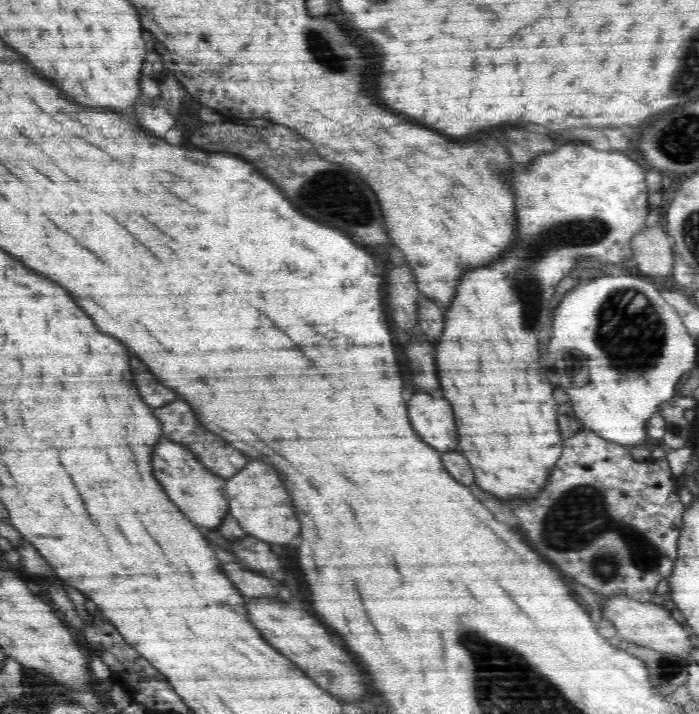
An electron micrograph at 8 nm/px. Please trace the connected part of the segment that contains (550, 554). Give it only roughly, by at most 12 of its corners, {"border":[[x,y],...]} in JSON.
{"border":[[582,428],[512,504],[596,594],[659,600],[683,504],[666,460]]}

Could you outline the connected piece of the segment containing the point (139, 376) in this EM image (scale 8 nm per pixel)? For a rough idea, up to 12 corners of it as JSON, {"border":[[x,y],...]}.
{"border":[[138,358],[132,374],[138,392],[148,406],[158,408],[176,400]]}

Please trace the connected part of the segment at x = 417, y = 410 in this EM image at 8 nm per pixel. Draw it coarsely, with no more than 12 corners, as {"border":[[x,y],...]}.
{"border":[[414,394],[408,416],[436,450],[458,450],[450,402]]}

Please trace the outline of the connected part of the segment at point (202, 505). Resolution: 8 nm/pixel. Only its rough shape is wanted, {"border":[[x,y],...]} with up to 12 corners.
{"border":[[175,442],[154,452],[154,474],[196,526],[226,518],[224,478]]}

